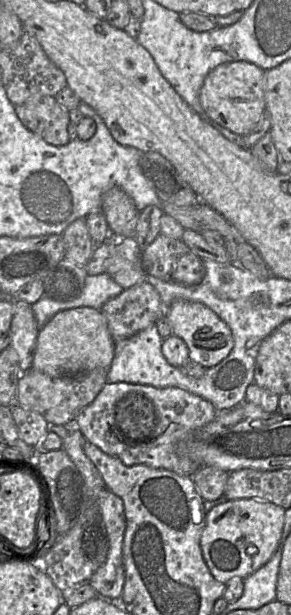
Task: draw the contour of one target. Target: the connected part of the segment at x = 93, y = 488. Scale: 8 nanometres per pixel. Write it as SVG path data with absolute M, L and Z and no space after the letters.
M75 425L69 428L68 435L63 439L62 449L75 464L83 480L82 497L76 520L64 535L59 536L57 532L54 546L44 557L47 565L46 574L61 592L89 583L93 574L106 561L109 552L108 536L100 510L100 497L106 485L84 452L84 440L85 437Z

